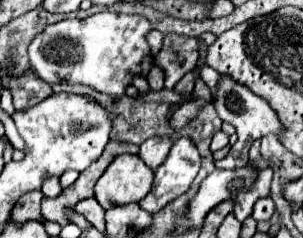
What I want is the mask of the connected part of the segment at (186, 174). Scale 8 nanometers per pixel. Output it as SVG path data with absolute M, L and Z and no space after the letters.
M190 138L174 142L166 162L156 170L152 190L140 200L140 206L150 214L160 212L166 204L186 194L200 170L200 154Z

